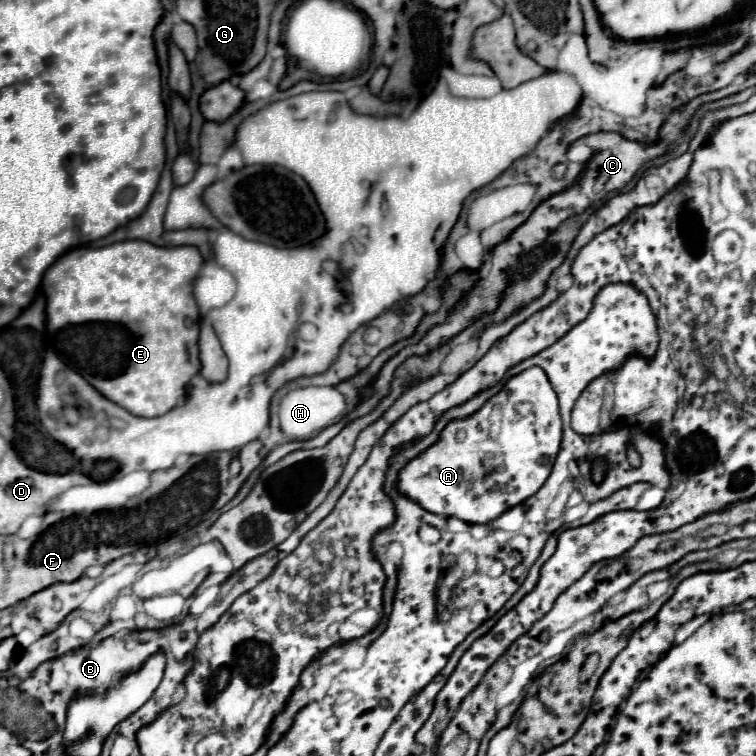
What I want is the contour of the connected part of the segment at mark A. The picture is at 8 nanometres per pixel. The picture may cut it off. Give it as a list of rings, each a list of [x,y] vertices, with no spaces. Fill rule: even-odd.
[[[528,368],[516,376],[512,376],[504,388],[494,394],[486,404],[476,410],[472,416],[466,416],[462,420],[452,420],[444,426],[438,440],[428,446],[424,452],[420,452],[416,458],[406,462],[406,466],[398,472],[396,490],[398,494],[410,498],[418,506],[422,506],[428,512],[440,514],[440,516],[454,516],[468,524],[490,524],[494,522],[502,512],[510,510],[512,506],[518,506],[532,494],[540,490],[540,486],[546,482],[546,478],[552,472],[552,464],[556,460],[558,448],[562,440],[562,418],[558,414],[558,400],[556,392],[548,382],[548,376],[544,376],[542,368]],[[494,406],[500,406],[500,438],[494,442],[488,442],[488,430],[490,430],[490,414]]]

